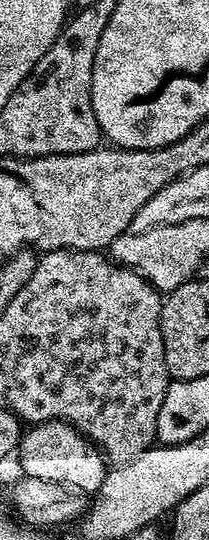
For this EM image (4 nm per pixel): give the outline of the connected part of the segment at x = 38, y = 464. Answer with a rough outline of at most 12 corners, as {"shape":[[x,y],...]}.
{"shape":[[76,426],[21,436],[23,476],[100,490],[106,458]]}

